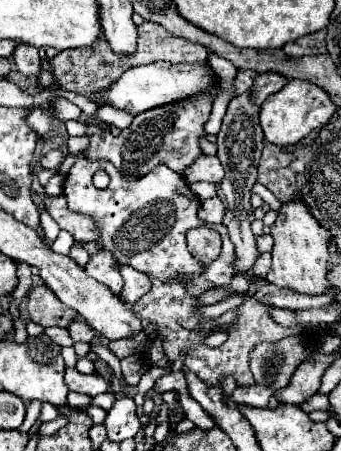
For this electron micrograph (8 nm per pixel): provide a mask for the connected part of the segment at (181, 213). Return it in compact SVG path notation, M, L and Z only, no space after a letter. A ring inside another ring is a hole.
M78 159L66 177L64 197L72 211L94 217L100 231L100 245L110 249L122 265L130 265L136 271L152 275L160 281L187 276L186 289L192 297L198 297L208 289L222 287L234 277L234 245L224 225L210 225L222 237L222 251L218 259L203 266L187 250L186 231L206 223L196 215L200 199L190 191L186 181L182 181L182 175L170 171L166 165L158 165L138 181L126 181L108 161ZM100 169L110 175L110 185L106 189L96 189L92 185L92 175Z

